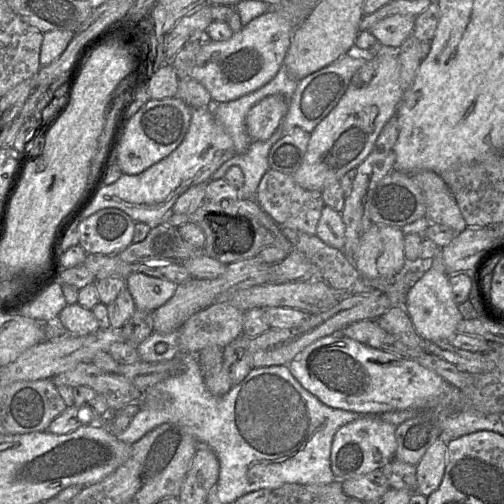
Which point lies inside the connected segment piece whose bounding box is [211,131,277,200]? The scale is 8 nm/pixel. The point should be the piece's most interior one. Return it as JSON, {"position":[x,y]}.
{"position":[254,163]}

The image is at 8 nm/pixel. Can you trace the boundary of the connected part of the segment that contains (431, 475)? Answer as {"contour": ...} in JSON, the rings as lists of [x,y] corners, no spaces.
{"contour":[[[435,440],[417,463],[417,493],[428,497],[436,491],[442,481],[446,461],[448,442]]]}

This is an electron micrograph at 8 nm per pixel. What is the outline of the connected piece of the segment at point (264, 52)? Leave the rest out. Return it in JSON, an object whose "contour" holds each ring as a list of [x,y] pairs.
{"contour":[[[274,10],[254,18],[226,41],[208,41],[199,49],[191,78],[200,82],[210,93],[213,103],[228,102],[251,93],[267,84],[282,67],[295,28],[291,22]]]}

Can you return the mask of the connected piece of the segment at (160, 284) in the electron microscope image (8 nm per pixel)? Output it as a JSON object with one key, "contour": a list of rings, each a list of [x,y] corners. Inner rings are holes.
{"contour":[[[136,272],[126,279],[136,309],[153,312],[164,305],[175,293],[178,284]]]}

